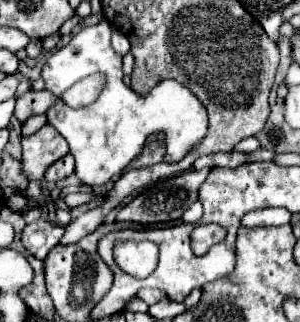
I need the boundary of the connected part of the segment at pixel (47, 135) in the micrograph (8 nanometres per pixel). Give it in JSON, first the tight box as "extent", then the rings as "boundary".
{"extent":[23,124,69,180],"boundary":[[[45,124],[39,132],[23,138],[23,174],[29,180],[41,180],[45,170],[69,154],[69,146],[65,138],[49,124]]]}

